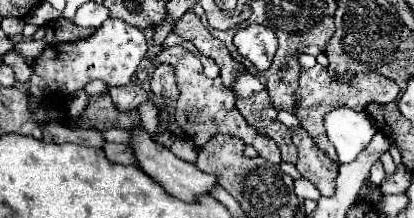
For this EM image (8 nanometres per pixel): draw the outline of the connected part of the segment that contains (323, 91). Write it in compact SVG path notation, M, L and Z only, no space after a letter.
M314 65L312 69L302 69L300 73L300 87L298 87L298 103L296 103L296 117L302 121L302 127L308 131L308 135L316 141L316 145L328 153L328 157L332 161L338 163L338 153L334 149L334 145L330 145L330 139L326 137L326 129L324 129L324 115L330 111L330 109L338 109L338 107L350 107L354 111L364 111L366 105L370 101L374 103L390 103L398 97L398 85L394 81L390 81L388 77L384 75L378 75L378 73L360 73L360 75L354 75L350 79L350 85L346 83L338 83L334 79L330 79L326 67L322 65Z

